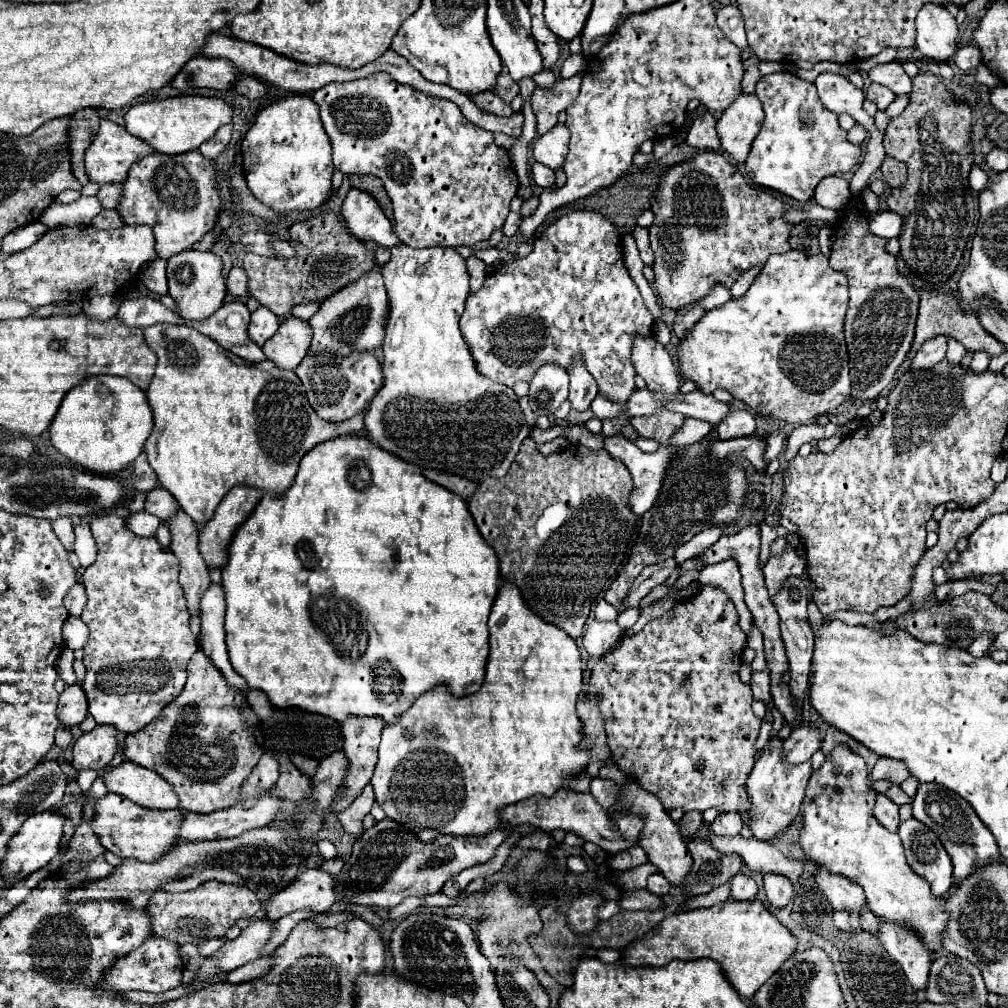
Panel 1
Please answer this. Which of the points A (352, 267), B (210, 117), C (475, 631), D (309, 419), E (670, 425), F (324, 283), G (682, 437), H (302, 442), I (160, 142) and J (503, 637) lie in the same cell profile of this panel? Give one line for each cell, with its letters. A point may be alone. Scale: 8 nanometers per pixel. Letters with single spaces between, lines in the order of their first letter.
A F
B I
C
D H
E
G
J

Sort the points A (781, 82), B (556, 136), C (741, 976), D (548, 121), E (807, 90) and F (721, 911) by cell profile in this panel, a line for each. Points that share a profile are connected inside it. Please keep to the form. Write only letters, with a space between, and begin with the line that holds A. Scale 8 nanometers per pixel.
A E
B
C F
D

